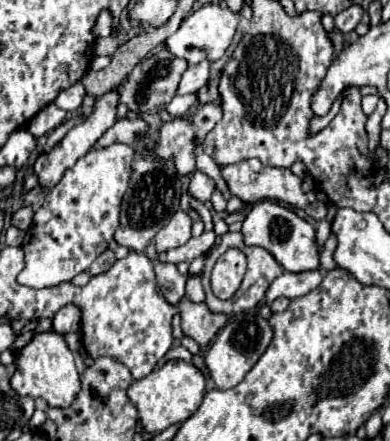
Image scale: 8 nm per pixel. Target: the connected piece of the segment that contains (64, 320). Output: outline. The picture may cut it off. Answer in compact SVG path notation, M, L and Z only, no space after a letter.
M74 305L62 307L54 319L52 319L52 331L66 335L66 333L78 333L80 331L80 311Z

